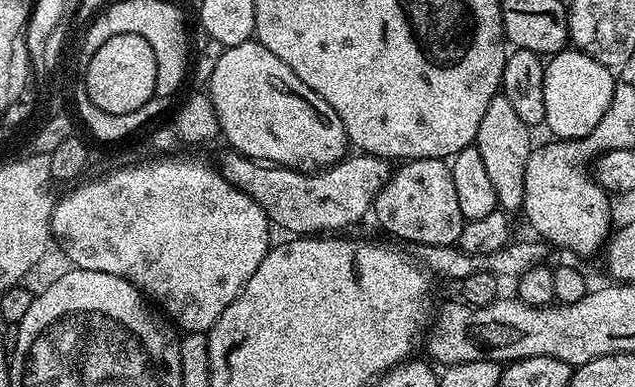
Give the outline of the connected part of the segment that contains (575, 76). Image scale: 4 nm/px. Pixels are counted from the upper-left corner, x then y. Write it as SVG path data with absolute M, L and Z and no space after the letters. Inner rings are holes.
M575 49L556 52L544 65L544 92L546 93L545 128L553 131L556 139L581 139L602 121L602 113L610 109L616 75L613 68L594 61L586 53Z

